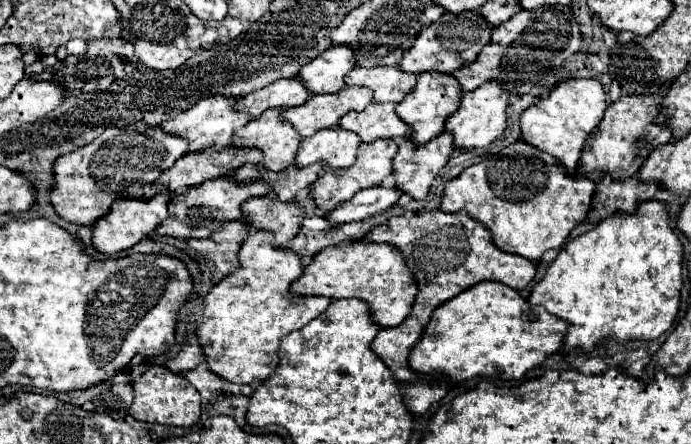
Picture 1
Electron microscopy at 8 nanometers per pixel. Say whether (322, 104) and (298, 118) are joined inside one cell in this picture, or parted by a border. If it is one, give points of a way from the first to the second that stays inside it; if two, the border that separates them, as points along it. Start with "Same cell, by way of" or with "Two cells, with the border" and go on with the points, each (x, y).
Same cell, by way of (310, 109)

